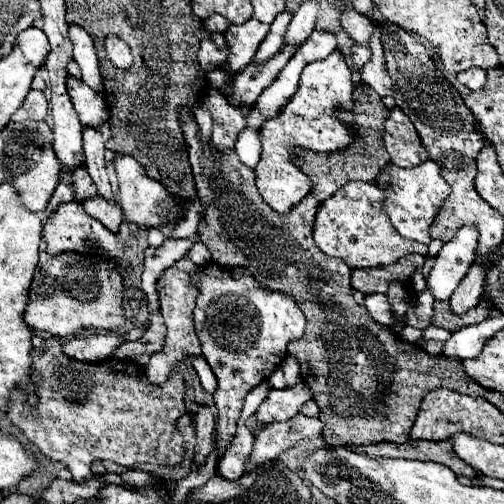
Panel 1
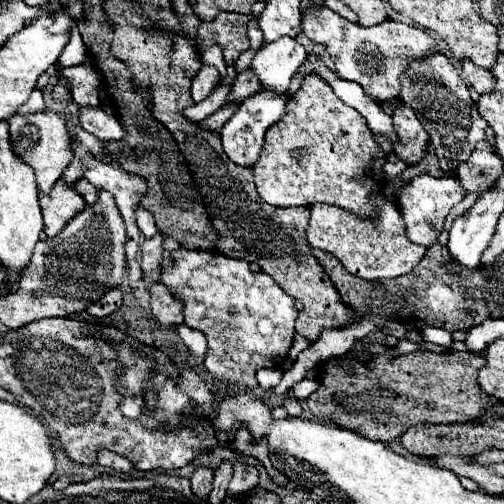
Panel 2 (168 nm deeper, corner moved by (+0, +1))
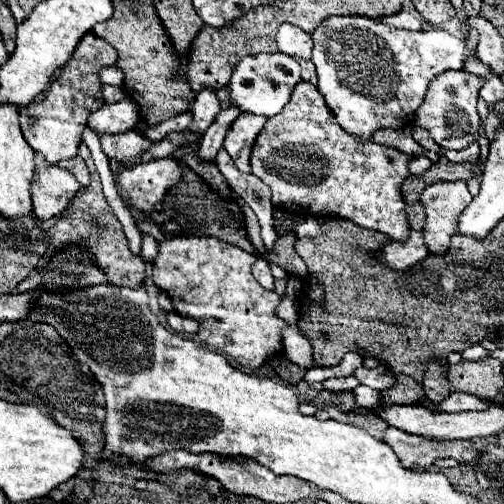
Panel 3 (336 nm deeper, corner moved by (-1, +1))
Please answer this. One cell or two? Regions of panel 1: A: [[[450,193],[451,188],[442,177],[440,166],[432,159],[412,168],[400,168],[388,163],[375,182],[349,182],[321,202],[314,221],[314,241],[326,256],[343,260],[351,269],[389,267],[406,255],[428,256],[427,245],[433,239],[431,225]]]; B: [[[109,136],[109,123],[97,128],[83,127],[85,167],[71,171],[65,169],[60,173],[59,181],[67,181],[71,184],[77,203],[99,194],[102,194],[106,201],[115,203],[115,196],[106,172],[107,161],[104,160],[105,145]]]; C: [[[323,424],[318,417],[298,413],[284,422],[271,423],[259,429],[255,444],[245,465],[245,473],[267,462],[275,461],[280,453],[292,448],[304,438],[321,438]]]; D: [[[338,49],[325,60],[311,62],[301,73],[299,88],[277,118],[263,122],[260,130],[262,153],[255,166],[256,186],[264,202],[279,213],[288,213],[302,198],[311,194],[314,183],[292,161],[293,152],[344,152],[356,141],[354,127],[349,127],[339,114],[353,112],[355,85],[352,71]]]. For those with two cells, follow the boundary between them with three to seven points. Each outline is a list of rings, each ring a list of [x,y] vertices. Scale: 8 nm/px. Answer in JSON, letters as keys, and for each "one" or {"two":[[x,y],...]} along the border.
{"A":{"two":[[374,182],[385,194],[383,208],[393,227],[404,237],[426,245]]},"B":{"two":[[85,167],[94,186],[100,193]]},"C":"one","D":"one"}

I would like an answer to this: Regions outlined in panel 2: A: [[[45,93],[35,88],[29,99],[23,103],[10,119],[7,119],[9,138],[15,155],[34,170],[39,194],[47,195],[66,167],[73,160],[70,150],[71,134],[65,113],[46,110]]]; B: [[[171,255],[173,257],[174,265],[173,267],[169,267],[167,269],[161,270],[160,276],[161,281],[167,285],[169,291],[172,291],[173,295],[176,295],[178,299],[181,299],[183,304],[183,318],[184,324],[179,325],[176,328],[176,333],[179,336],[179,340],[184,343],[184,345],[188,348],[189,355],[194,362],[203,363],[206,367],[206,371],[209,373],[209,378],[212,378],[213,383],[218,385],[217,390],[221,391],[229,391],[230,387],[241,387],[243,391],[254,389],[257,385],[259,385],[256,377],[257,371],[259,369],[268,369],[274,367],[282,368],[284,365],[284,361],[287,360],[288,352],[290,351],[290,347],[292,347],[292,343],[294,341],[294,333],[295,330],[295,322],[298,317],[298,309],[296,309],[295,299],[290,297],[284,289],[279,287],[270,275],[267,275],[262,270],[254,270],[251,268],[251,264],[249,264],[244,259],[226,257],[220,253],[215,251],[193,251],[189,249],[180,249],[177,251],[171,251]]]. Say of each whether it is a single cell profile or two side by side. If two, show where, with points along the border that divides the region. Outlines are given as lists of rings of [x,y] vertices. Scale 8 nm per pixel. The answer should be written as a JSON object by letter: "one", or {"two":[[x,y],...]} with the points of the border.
{"A":{"two":[[45,110],[31,112],[17,114]]},"B":{"two":[[184,324],[197,329],[204,336],[207,346],[203,363]]}}

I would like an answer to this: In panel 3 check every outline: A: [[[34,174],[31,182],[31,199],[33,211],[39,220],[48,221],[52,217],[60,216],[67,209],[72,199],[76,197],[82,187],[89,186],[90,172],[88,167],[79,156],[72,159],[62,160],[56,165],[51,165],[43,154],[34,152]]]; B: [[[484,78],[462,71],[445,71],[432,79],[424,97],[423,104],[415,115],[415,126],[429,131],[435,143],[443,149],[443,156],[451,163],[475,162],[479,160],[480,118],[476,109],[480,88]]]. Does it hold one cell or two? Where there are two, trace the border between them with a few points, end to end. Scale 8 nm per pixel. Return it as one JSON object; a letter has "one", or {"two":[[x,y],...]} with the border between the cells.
{"A":{"two":[[57,165],[69,171],[82,186]]},"B":{"two":[[476,142],[472,142],[458,150],[443,150]]}}

